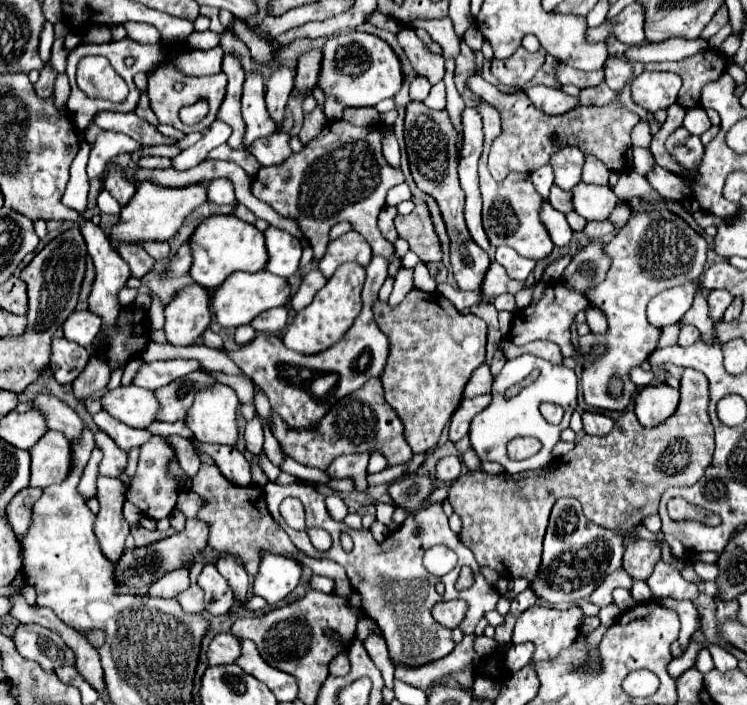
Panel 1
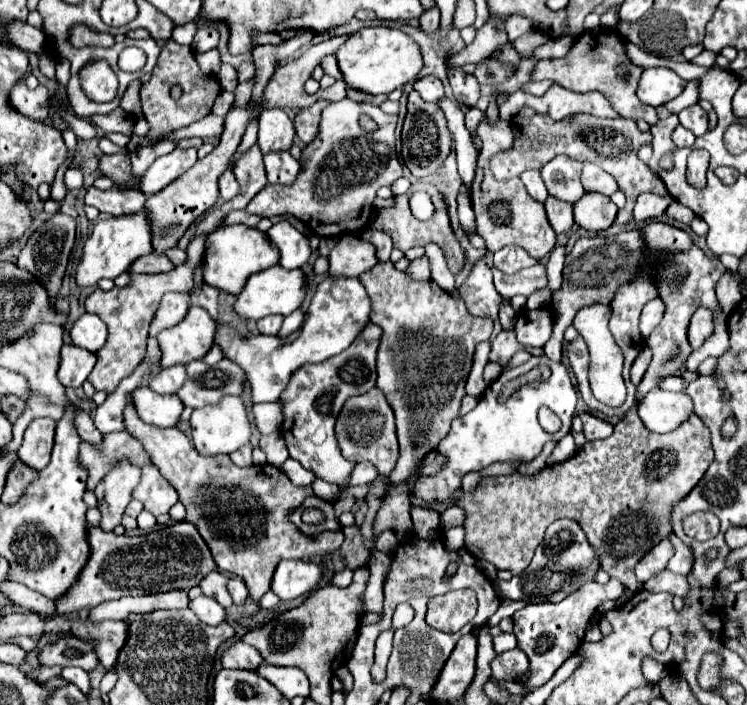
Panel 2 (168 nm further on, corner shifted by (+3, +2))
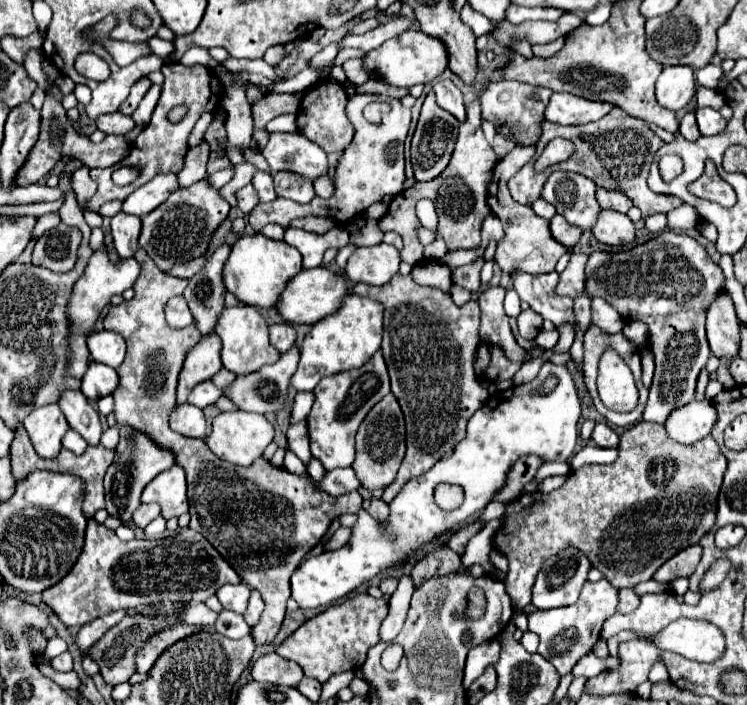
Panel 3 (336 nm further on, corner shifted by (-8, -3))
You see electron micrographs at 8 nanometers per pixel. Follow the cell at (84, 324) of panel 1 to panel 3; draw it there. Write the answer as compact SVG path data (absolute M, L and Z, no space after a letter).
M100 331L92 333L88 337L88 349L92 355L92 361L104 363L108 367L118 369L126 355L126 343L124 339L114 331Z

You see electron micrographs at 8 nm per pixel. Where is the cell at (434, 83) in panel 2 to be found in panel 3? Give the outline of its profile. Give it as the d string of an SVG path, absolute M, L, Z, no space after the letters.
M442 79L442 81L434 83L434 93L436 93L436 101L442 109L452 113L458 121L466 119L466 109L462 103L462 91L450 79Z

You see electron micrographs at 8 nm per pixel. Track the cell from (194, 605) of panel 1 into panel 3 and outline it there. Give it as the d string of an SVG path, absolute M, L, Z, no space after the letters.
M222 611L218 615L214 629L228 639L240 639L240 637L246 637L250 633L250 627L244 621L244 617L238 613L232 613L232 611Z

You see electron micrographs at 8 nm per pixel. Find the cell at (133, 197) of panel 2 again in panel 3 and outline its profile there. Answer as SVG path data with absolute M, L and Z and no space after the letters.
M118 213L112 217L112 239L120 259L130 259L138 251L138 235L140 235L140 217Z

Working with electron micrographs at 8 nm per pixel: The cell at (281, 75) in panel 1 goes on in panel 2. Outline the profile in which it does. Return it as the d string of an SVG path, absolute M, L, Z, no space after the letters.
M265 108L259 116L259 146L261 152L281 152L289 150L293 144L295 128L289 116L279 108Z

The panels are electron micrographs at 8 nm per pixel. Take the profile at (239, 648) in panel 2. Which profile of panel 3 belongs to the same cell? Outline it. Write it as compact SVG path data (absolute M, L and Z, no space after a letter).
M272 651L272 653L262 655L254 661L252 677L254 677L254 681L262 681L262 683L296 687L296 683L302 681L304 671L300 669L298 663L288 661Z

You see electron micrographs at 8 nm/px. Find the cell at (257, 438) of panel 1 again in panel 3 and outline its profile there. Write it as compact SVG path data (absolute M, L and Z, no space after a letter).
M298 393L294 397L294 403L292 403L290 423L298 423L300 419L304 419L310 413L312 403L314 403L314 393Z

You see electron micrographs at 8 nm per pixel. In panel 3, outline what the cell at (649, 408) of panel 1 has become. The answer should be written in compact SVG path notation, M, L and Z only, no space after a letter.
M690 401L688 405L674 409L666 419L666 433L672 441L682 445L694 445L710 435L716 423L716 409L710 401Z

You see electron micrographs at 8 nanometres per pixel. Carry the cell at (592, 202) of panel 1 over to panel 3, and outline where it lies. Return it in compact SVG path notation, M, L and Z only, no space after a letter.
M600 211L600 217L592 227L592 233L600 243L610 247L628 245L636 239L634 223L626 215L616 211Z

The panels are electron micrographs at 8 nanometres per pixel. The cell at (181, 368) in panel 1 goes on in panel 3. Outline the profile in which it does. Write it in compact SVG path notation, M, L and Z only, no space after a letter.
M204 381L200 385L196 385L188 397L188 403L198 405L200 409L206 409L210 405L214 405L220 399L222 391L212 383L212 381Z

